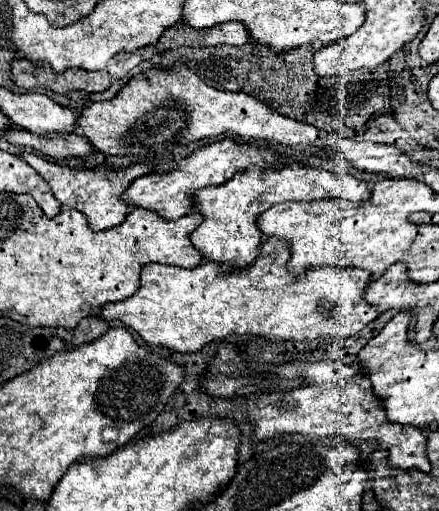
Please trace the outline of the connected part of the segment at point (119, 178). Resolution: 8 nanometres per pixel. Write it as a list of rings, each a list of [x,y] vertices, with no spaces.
[[[24,152],[22,158],[40,174],[44,176],[44,180],[50,184],[54,196],[62,202],[64,208],[76,208],[82,214],[88,216],[90,228],[92,230],[108,230],[112,226],[118,226],[124,222],[124,218],[130,212],[130,206],[124,204],[124,192],[126,188],[132,184],[132,180],[136,180],[138,176],[148,174],[150,170],[154,170],[152,162],[136,162],[130,164],[124,170],[114,170],[108,166],[96,166],[96,168],[70,168],[66,164],[56,164],[54,160],[36,156],[36,154],[28,154]]]

